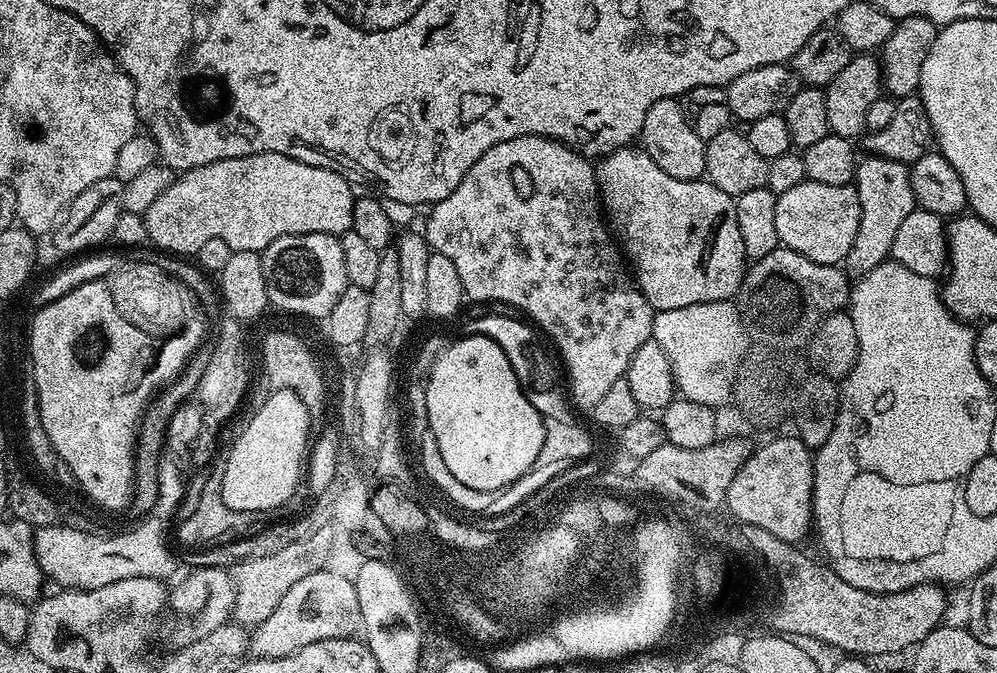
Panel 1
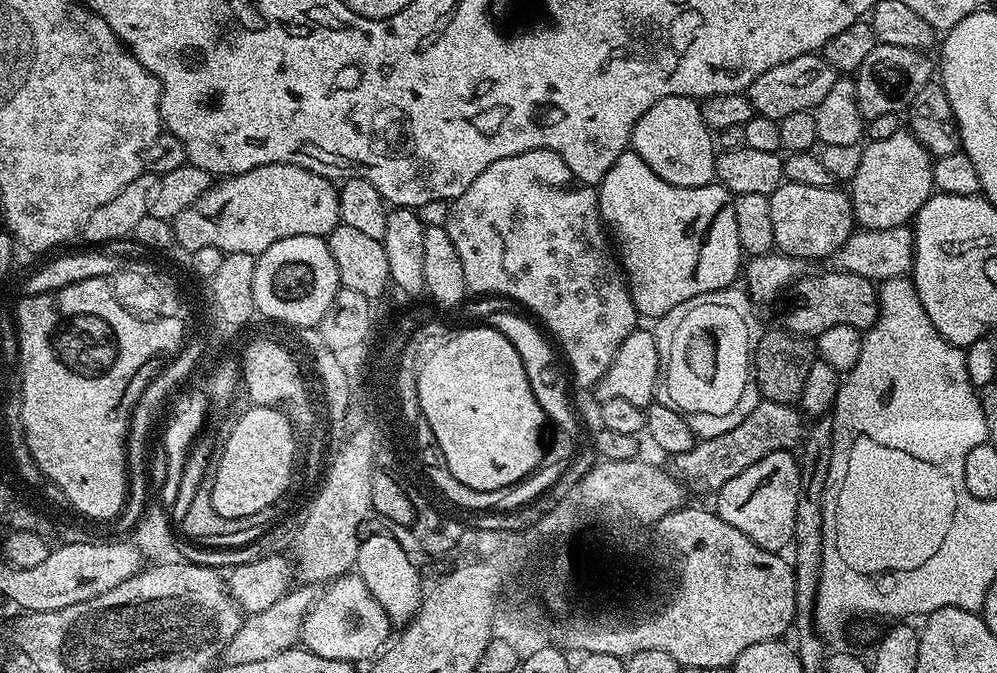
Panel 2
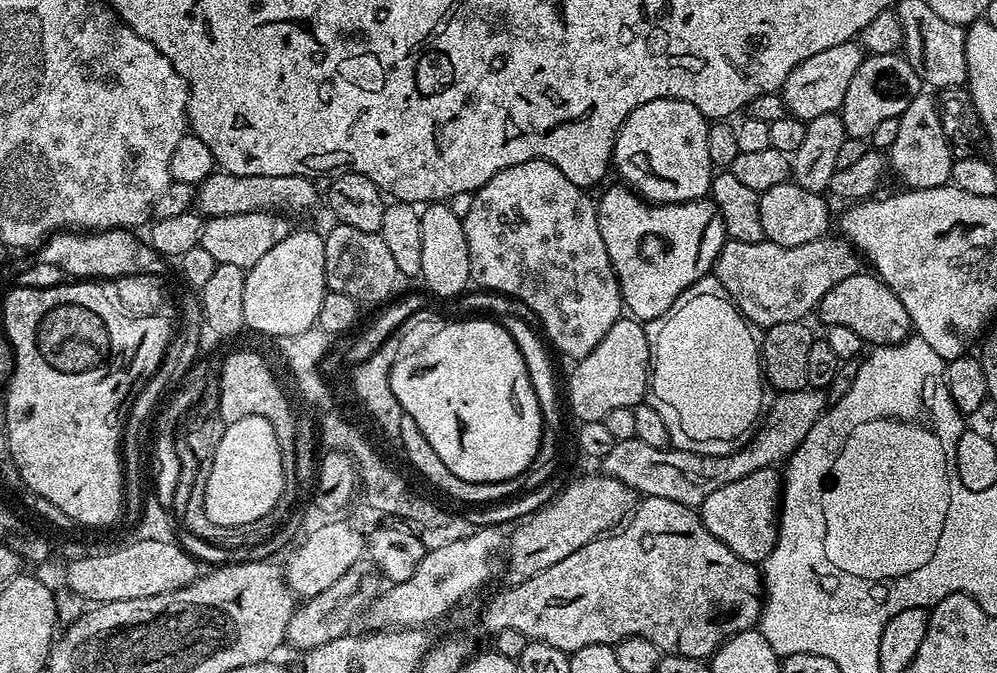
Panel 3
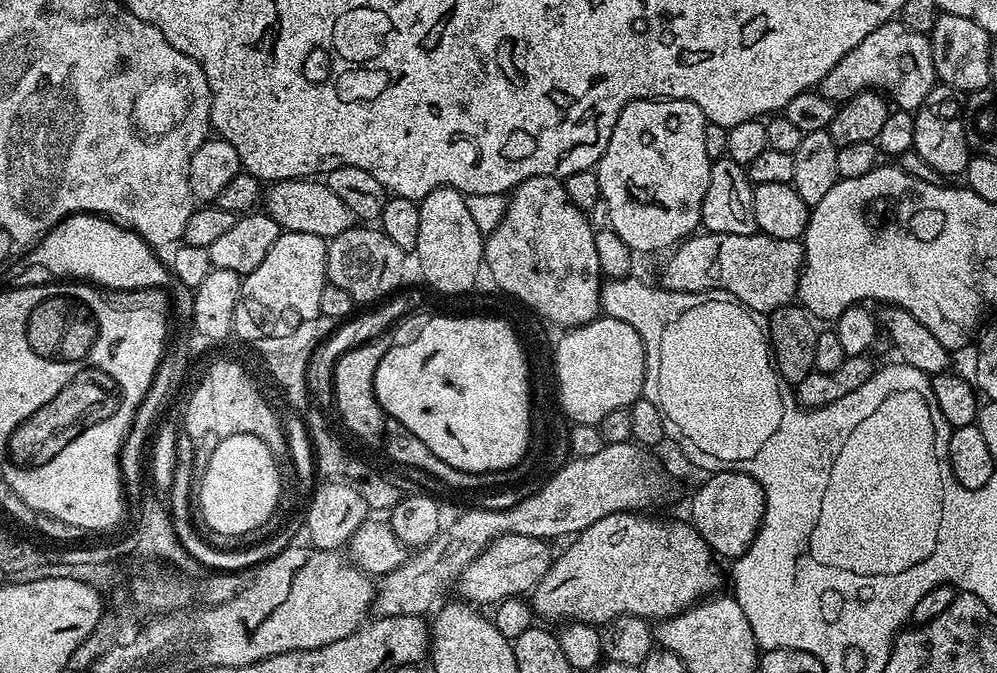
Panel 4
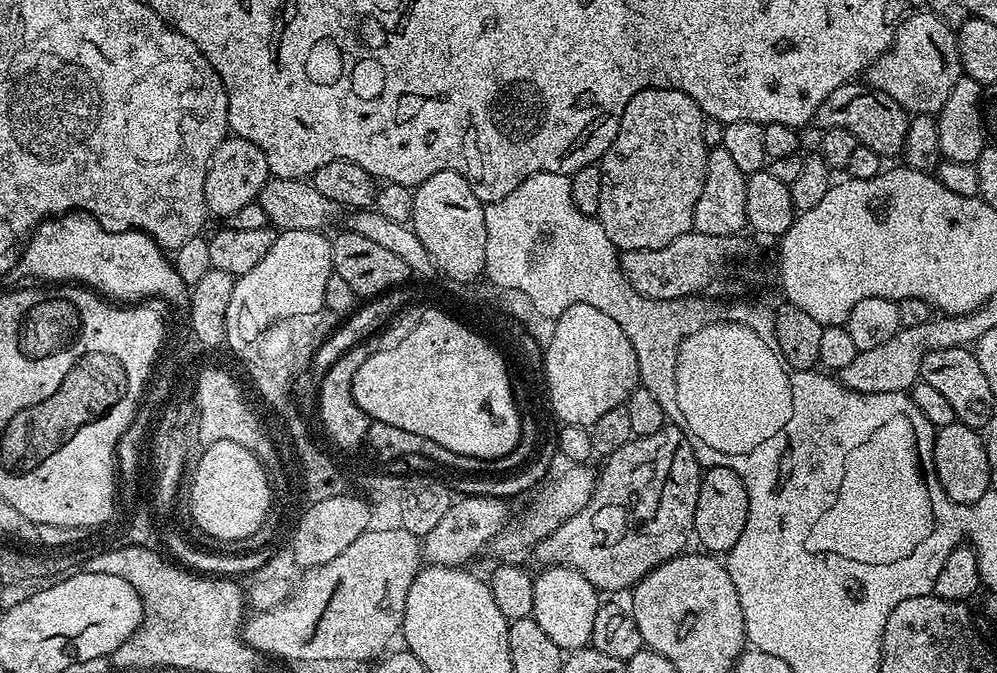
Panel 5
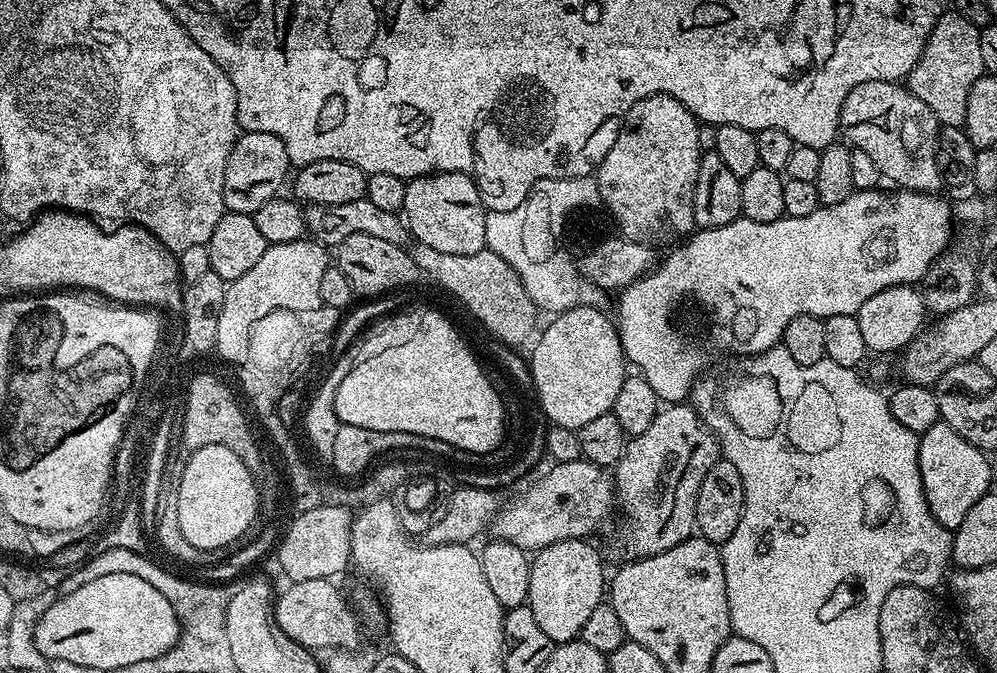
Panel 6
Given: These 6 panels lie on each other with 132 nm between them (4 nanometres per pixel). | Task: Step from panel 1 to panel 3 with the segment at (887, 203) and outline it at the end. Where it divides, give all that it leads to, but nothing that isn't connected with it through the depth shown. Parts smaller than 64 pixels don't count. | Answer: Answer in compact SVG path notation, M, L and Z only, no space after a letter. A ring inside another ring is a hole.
M918 95L910 106L906 106L898 118L898 135L887 148L886 155L891 175L897 176L905 189L942 188L951 181L954 148L940 124L935 95Z

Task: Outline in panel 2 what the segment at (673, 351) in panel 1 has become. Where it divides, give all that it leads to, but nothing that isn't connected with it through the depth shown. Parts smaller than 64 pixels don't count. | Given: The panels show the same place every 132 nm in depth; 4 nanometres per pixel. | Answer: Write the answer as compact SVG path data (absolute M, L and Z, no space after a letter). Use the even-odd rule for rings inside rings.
M733 286L714 290L710 294L698 294L698 298L690 298L665 316L655 321L654 335L660 359L660 380L666 402L675 412L688 417L690 430L697 437L717 436L733 425L733 417L737 415L736 407L744 400L744 387L750 384L750 357L754 352L754 336L748 333L748 320L756 316L757 309L743 287Z

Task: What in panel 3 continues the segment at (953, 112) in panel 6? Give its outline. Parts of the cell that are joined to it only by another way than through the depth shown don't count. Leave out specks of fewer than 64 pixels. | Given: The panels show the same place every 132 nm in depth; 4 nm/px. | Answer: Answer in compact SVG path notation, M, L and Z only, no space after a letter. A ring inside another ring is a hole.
M855 39L842 42L838 46L830 46L830 50L822 50L822 54L814 54L814 58L806 58L790 70L782 89L784 105L788 107L788 115L796 116L802 121L810 121L818 118L821 114L839 113L842 102L846 98L846 90L850 87L850 78L854 78L854 70L865 58L863 47Z

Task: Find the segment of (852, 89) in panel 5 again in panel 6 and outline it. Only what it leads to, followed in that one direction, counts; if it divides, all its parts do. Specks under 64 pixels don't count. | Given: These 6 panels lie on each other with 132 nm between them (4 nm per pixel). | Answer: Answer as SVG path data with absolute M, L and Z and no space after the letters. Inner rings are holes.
M890 80L878 82L862 82L862 86L854 86L850 94L846 94L846 102L842 102L840 115L842 136L852 148L862 150L862 154L870 154L874 166L878 166L881 177L885 181L893 180L895 187L910 192L926 192L936 194L941 191L940 171L936 161L936 138L938 125L935 114L926 106L926 102L914 98L903 83Z

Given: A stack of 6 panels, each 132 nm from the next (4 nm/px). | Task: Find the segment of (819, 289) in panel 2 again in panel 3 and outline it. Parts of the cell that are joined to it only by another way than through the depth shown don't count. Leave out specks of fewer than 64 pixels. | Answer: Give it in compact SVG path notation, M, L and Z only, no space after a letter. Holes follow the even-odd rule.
M871 271L855 272L850 278L842 278L822 298L818 316L825 320L828 326L846 326L864 340L865 345L879 346L882 344L898 344L907 340L913 331L910 314L906 314L906 306L886 286L886 282Z

